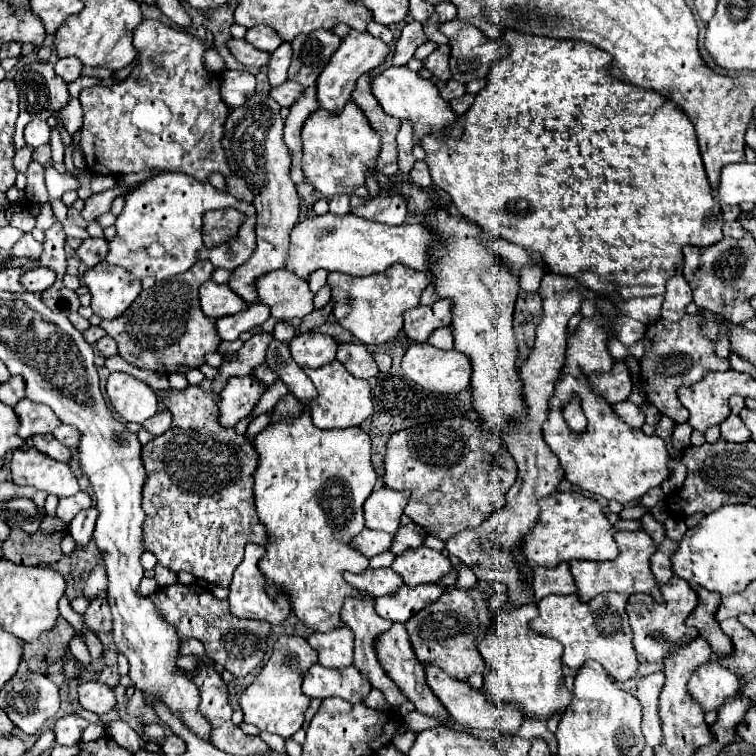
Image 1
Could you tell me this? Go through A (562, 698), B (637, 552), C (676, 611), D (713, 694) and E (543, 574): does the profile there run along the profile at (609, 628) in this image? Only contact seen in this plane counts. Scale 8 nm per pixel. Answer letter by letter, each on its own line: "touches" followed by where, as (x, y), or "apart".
A: touches (547, 636)
B: touches (599, 594)
C: touches (631, 629)
D: apart
E: touches (556, 593)

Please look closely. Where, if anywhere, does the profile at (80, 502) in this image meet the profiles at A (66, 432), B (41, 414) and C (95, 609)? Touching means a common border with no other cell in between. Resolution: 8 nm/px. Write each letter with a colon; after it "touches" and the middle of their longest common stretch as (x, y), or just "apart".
A: apart
B: apart
C: apart

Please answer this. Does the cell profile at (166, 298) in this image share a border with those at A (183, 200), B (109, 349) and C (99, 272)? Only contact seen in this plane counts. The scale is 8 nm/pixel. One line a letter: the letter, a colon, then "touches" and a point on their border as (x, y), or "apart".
A: touches (189, 268)
B: touches (114, 340)
C: touches (125, 310)

